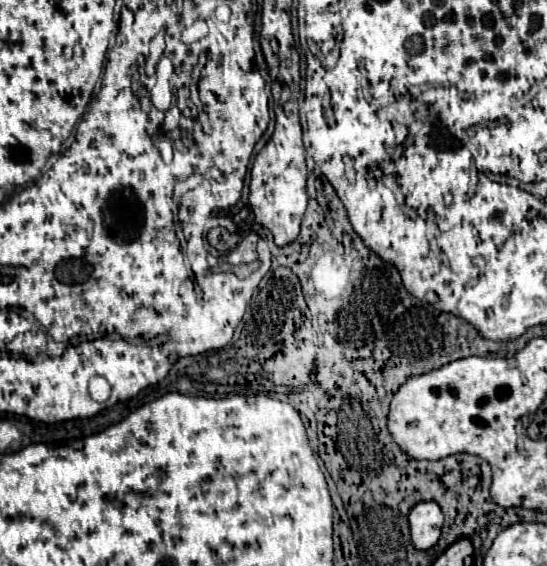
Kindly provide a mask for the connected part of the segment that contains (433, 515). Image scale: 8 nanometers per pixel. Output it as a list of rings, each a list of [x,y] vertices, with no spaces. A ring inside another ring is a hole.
[[[419,502],[413,506],[409,514],[411,524],[411,540],[415,548],[429,550],[437,544],[443,526],[443,512],[437,502]]]

